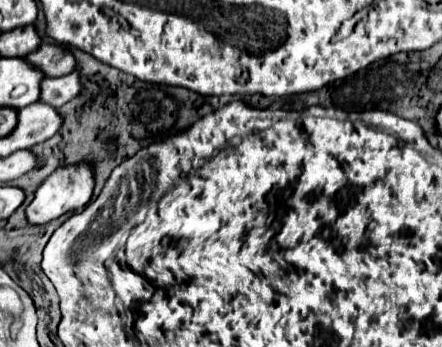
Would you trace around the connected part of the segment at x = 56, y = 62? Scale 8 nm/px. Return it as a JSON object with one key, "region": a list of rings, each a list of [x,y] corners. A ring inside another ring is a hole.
{"region":[[[41,44],[35,52],[25,56],[25,60],[41,70],[47,78],[65,76],[75,70],[75,60],[71,60],[71,54],[53,44]]]}

